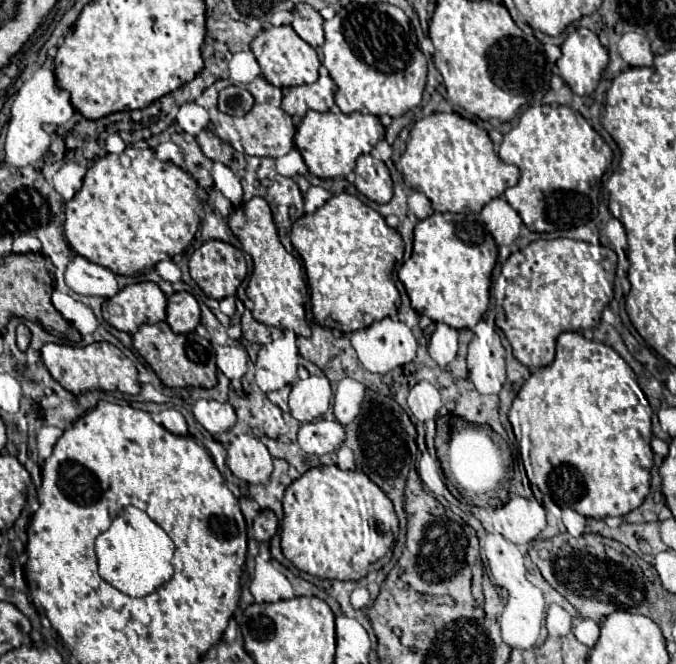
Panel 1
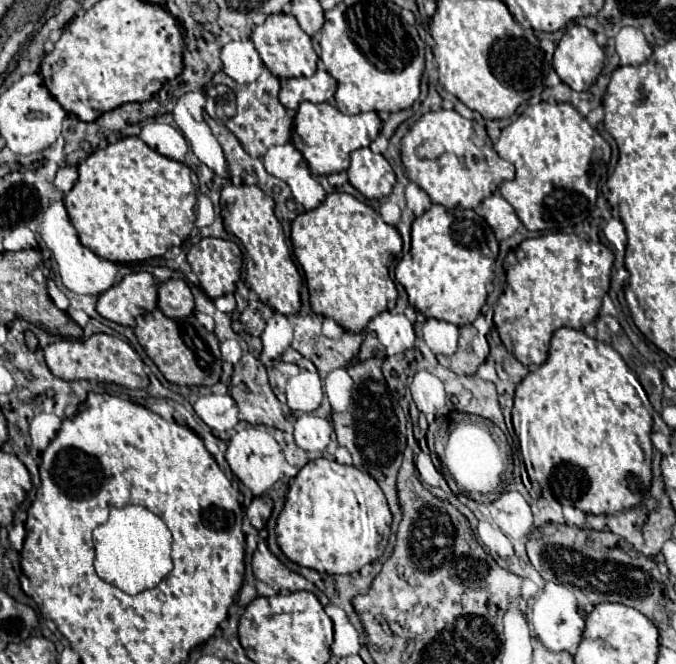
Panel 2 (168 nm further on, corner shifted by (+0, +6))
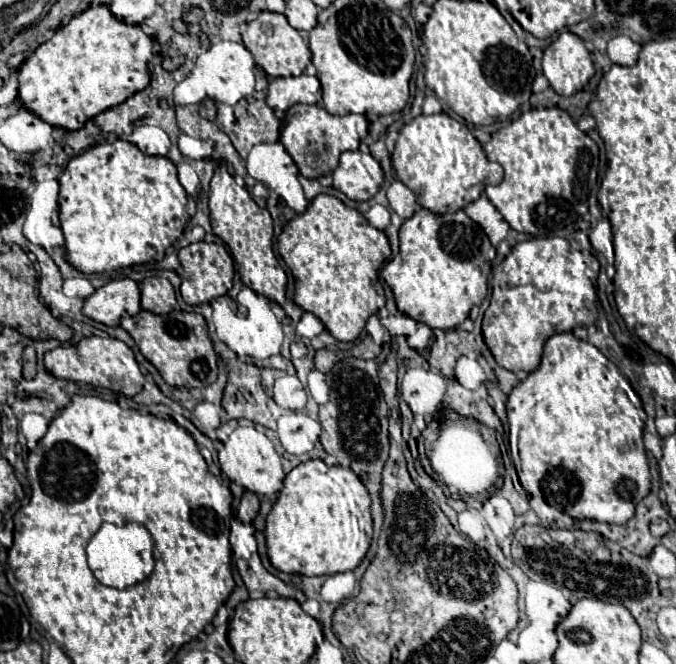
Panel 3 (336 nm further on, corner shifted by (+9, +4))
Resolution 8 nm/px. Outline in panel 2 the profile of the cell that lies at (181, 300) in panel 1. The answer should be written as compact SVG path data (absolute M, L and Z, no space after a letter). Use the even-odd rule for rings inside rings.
M170 279L158 287L158 309L170 319L190 317L194 313L194 297L186 281Z

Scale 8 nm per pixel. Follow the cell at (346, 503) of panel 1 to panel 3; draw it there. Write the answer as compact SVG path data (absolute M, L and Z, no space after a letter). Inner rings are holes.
M311 459L297 465L283 481L283 489L267 515L265 539L269 561L275 569L299 575L335 575L355 569L369 551L373 521L369 509L369 493L361 479L341 465L325 465L321 459Z

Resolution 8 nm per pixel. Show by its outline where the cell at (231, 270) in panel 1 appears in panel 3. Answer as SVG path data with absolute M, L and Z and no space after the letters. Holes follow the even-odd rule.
M193 243L179 251L179 261L183 267L183 281L181 281L181 297L187 305L201 305L225 295L233 287L233 259L223 245L217 243Z

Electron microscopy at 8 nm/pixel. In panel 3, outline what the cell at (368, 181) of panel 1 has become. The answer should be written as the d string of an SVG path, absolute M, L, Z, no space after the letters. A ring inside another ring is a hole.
M360 150L345 151L341 155L339 167L333 171L333 187L345 193L353 201L369 201L383 183L383 169L381 165L369 153L362 153Z

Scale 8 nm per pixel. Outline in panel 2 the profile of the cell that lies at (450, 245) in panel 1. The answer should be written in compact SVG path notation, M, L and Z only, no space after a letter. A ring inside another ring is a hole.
M432 205L412 223L412 249L400 259L394 273L408 293L410 307L460 327L474 323L480 315L492 287L496 257L498 241L480 215L472 209L448 211L442 205Z

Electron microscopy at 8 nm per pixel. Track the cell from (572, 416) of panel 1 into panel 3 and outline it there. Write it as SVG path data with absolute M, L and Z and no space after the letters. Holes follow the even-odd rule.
M557 333L553 337L549 337L549 341L545 343L543 349L543 359L537 371L529 373L525 381L521 381L511 393L509 393L509 401L506 403L507 421L509 423L509 448L513 464L516 468L520 483L531 495L543 495L543 499L547 501L547 505L579 519L579 517L587 517L593 521L603 521L603 523L611 523L611 525L623 525L625 521L629 521L635 515L635 507L639 505L639 501L643 497L649 495L651 491L651 475L649 475L649 465L647 465L647 455L645 455L645 447L643 447L643 409L639 407L639 397L635 395L635 391L631 389L629 381L619 373L619 369L591 343L577 339L573 333Z

